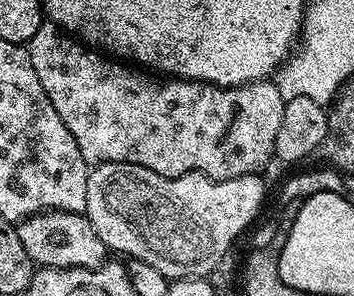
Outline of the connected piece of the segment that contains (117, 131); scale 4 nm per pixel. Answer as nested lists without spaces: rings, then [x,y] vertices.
[[[49,20],[42,21],[40,28],[36,28],[36,36],[32,36],[32,40],[28,43],[28,49],[32,68],[36,68],[36,76],[40,76],[40,84],[44,84],[44,92],[48,92],[48,100],[52,100],[52,108],[56,108],[56,112],[60,112],[60,120],[64,120],[68,132],[72,132],[72,136],[80,148],[80,156],[84,156],[87,164],[127,162],[128,164],[140,164],[160,176],[169,178],[185,174],[206,174],[215,180],[228,180],[229,178],[239,178],[245,174],[258,174],[274,158],[276,136],[280,132],[280,124],[284,121],[284,108],[286,107],[286,99],[280,96],[277,81],[249,82],[243,86],[214,86],[210,82],[159,80],[133,65],[123,64],[121,61],[79,42],[77,38],[65,33],[56,23]]]

